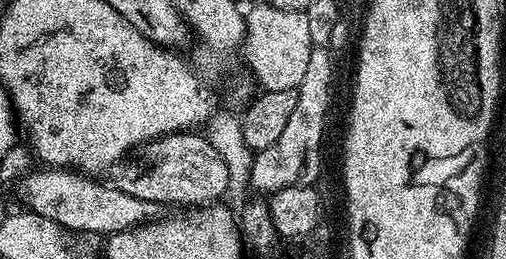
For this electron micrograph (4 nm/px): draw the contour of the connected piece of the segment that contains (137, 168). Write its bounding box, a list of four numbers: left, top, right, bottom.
[115,130,228,206]

